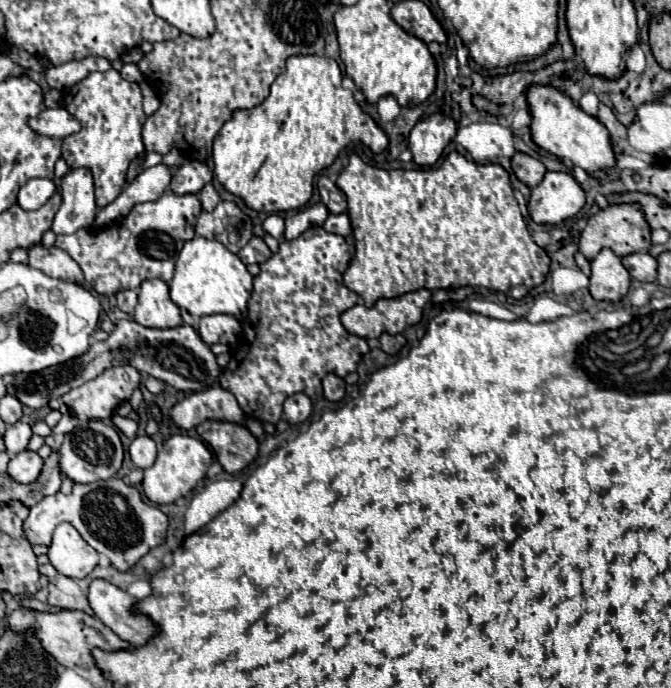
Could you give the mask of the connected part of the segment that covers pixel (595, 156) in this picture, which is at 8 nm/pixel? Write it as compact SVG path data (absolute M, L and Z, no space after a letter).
M531 86L527 90L527 96L529 96L527 102L531 108L531 116L533 116L531 136L543 150L559 158L571 160L573 166L583 168L589 176L597 180L605 180L605 176L617 168L611 136L597 118L585 114L579 106L573 104L569 96L549 86Z

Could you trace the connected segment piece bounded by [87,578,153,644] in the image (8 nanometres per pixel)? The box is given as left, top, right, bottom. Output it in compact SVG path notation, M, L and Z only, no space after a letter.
M95 578L89 584L87 600L93 614L121 640L141 644L145 636L153 636L153 632L149 632L149 620L141 620L141 616L133 616L133 612L129 612L129 604L137 604L137 600L111 582Z

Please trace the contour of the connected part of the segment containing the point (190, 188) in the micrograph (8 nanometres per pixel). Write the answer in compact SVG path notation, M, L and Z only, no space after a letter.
M187 160L183 166L179 166L173 172L171 190L175 194L197 194L211 180L213 180L213 172L207 168L207 164L199 160Z

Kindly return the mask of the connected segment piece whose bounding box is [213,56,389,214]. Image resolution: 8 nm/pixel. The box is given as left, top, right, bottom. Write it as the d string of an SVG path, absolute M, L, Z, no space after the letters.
M291 56L283 74L271 84L269 96L255 108L235 110L221 126L213 142L213 172L225 190L239 196L247 208L257 212L285 212L305 206L313 195L313 176L331 166L337 154L349 144L361 140L373 152L387 148L389 138L377 122L355 102L351 90L341 86L341 70L329 56Z

